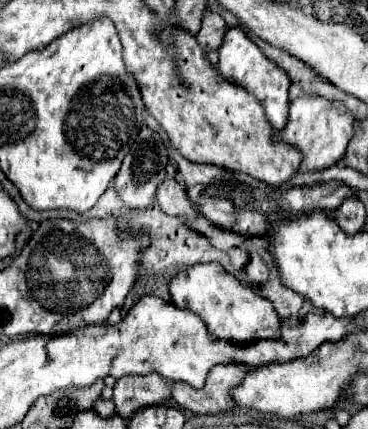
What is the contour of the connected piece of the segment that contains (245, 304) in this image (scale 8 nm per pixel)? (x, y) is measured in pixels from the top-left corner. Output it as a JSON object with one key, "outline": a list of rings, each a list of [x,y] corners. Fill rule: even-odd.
{"outline":[[[195,264],[181,270],[169,286],[171,300],[177,308],[197,314],[213,338],[225,338],[235,344],[251,344],[263,338],[279,338],[279,314],[267,298],[261,298],[251,286],[237,280],[221,264]]]}

